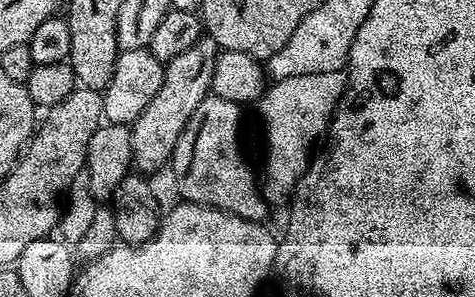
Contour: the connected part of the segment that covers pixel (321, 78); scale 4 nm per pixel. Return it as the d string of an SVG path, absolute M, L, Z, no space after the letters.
M343 71L330 74L302 74L298 78L275 81L258 101L264 119L264 136L268 139L268 180L276 188L295 189L309 163L308 151L316 139L328 131L346 76Z

